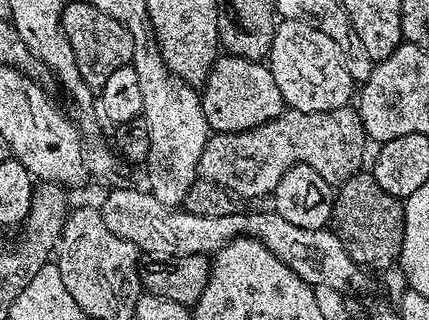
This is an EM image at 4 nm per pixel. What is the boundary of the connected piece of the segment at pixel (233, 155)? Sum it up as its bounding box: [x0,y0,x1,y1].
[198,105,368,201]

